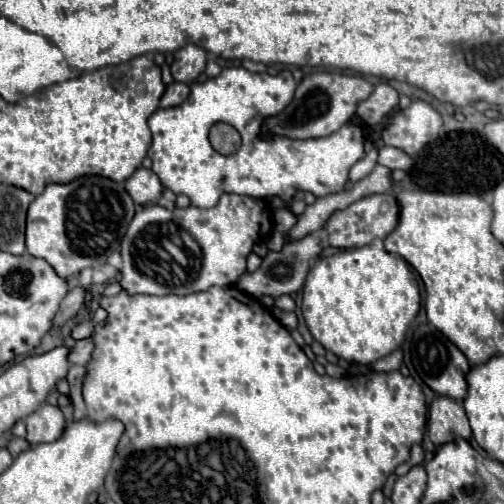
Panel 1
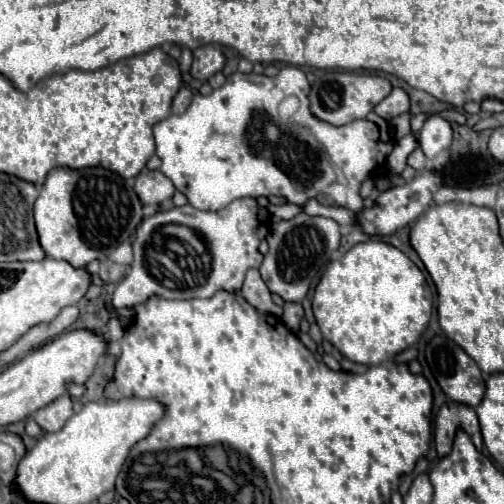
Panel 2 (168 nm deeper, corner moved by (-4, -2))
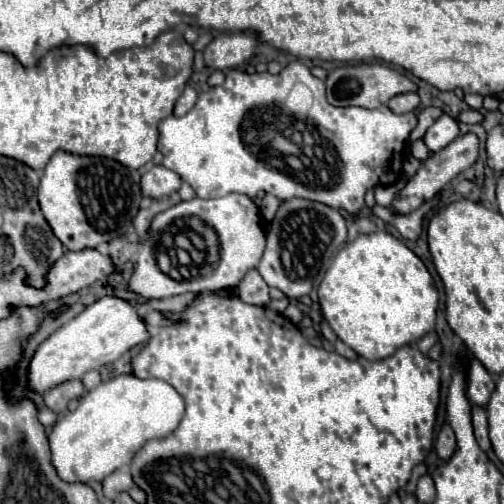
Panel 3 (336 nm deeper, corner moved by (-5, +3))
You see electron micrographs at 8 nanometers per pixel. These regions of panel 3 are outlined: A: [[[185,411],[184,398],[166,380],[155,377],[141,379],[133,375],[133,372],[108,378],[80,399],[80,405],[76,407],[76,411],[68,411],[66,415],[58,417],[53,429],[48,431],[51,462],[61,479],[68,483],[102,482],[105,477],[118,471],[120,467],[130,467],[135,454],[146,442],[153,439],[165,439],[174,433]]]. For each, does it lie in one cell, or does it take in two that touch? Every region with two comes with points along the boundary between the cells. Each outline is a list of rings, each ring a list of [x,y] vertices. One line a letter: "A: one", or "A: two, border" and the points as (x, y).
A: one

